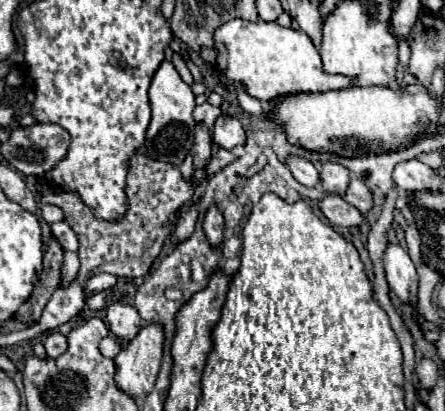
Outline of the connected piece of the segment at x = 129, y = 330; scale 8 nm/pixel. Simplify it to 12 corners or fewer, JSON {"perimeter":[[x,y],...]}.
{"perimeter":[[109,302],[107,324],[119,340],[131,340],[141,318],[123,302]]}

